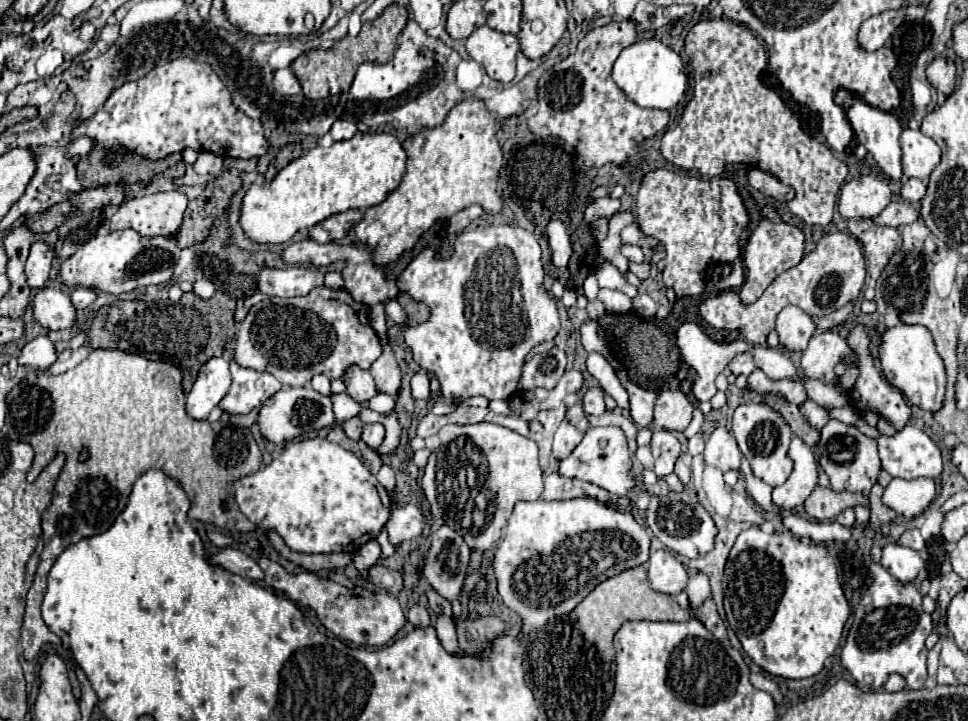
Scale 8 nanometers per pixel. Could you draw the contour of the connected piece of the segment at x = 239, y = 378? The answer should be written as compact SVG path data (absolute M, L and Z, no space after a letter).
M236 362L230 364L230 370L232 388L220 402L220 408L228 414L248 414L254 408L260 408L266 398L274 396L282 388L272 374L242 368Z

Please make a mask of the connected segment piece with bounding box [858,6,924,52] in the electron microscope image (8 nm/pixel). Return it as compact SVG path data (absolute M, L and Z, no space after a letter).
M906 6L900 10L886 10L878 16L868 18L860 26L858 34L858 44L866 52L874 52L884 48L892 36L892 32L902 24L902 22L912 22L920 20L924 16L924 6Z

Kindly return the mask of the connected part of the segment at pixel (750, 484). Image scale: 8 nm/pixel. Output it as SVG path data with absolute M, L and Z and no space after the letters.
M742 458L742 466L740 466L740 470L742 470L742 474L744 474L744 478L746 478L746 490L748 490L748 494L754 498L754 502L762 508L762 510L772 510L772 498L770 498L770 494L772 494L772 488L768 486L768 484L764 484L762 480L758 480L758 478L754 478L754 474L752 474L752 470L750 470L750 464L748 464L748 460L746 458Z

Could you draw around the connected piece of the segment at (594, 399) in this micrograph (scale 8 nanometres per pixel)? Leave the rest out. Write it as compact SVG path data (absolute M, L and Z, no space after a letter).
M590 388L586 394L584 394L584 412L590 416L600 416L606 412L606 406L604 406L604 396L602 396L602 388Z

